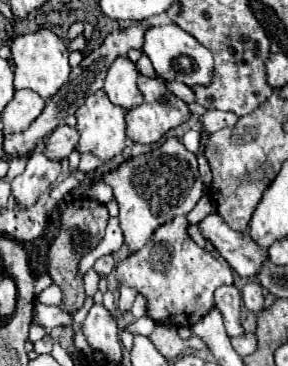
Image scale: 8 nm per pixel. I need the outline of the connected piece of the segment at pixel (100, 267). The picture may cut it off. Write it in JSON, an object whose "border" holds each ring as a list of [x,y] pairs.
{"border":[[[105,255],[105,257],[97,259],[93,269],[97,271],[97,275],[99,275],[99,277],[107,277],[107,275],[113,271],[113,257],[111,257],[111,255]]]}

